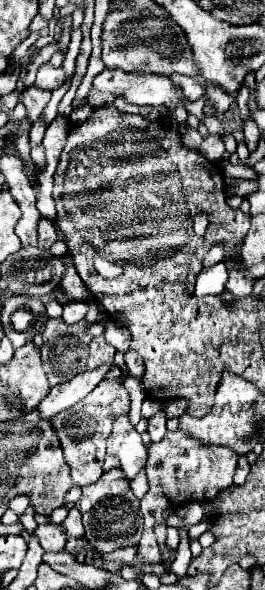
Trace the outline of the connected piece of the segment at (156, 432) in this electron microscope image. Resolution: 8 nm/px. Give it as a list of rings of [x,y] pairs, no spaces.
[[[165,406],[157,412],[157,414],[153,414],[151,418],[149,418],[149,428],[147,428],[147,432],[151,434],[151,440],[153,442],[161,442],[161,438],[165,436],[165,420],[167,420],[167,416],[165,416]]]

